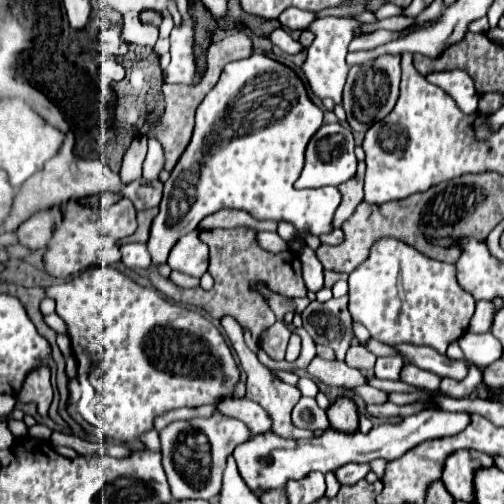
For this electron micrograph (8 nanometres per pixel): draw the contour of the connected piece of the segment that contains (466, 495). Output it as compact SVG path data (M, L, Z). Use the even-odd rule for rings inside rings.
M456 450L452 452L442 466L442 482L446 486L446 490L452 494L454 500L464 500L464 502L472 502L472 470L476 470L476 466L492 466L492 456L478 452L478 450Z

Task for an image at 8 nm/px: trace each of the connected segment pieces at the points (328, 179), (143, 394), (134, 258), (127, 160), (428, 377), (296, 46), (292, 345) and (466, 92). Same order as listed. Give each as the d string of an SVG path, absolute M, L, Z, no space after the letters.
M324 124L310 138L306 146L306 162L296 188L322 188L322 186L340 186L344 180L356 174L356 156L354 156L354 138L352 130L342 124Z
M88 268L68 282L46 286L44 292L55 300L55 312L66 322L70 344L100 344L100 352L96 354L94 368L90 372L96 398L82 412L82 416L102 436L114 442L138 438L140 432L152 428L152 420L158 414L164 414L170 408L214 404L214 400L226 398L238 382L238 366L232 352L210 320L206 320L200 312L164 300L154 288L138 286L114 268Z
M138 242L122 244L122 246L120 246L120 252L122 252L122 262L124 262L128 268L134 268L134 266L136 266L136 268L148 268L148 266L152 264L146 244L138 244Z
M138 136L132 140L128 150L124 152L120 168L120 178L127 179L127 183L142 177L142 165L146 158L146 136Z
M404 366L402 368L402 382L414 386L414 388L426 388L426 390L438 390L438 384L440 384L440 378L434 376L432 372L424 372L416 366Z
M276 28L276 30L270 34L268 40L270 40L274 46L278 46L280 50L288 52L288 54L298 54L298 52L304 50L304 46L302 46L298 40L294 40L284 28Z
M292 334L286 350L286 362L294 362L298 356L300 356L300 336Z
M462 70L432 72L426 76L426 80L446 90L464 114L474 114L478 110L478 94L472 86L472 80Z

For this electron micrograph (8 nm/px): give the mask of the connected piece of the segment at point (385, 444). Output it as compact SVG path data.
M424 408L418 414L402 418L398 424L378 424L368 434L362 434L360 430L348 434L338 432L334 428L324 430L322 436L310 438L310 440L290 440L280 438L274 432L264 432L258 436L252 436L252 440L236 446L234 460L238 464L238 472L246 486L252 492L264 492L272 488L284 488L288 480L304 478L304 474L318 470L322 474L336 470L338 466L344 466L348 462L372 462L376 458L382 460L394 460L408 452L410 448L432 440L432 438L444 438L452 436L456 432L462 432L470 424L468 412L446 412L446 410L434 410Z

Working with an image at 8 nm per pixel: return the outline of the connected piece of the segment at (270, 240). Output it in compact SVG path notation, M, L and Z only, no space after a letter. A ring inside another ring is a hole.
M260 232L258 234L258 242L260 242L262 248L266 248L266 250L270 250L273 253L290 250L290 244L284 242L276 232Z

